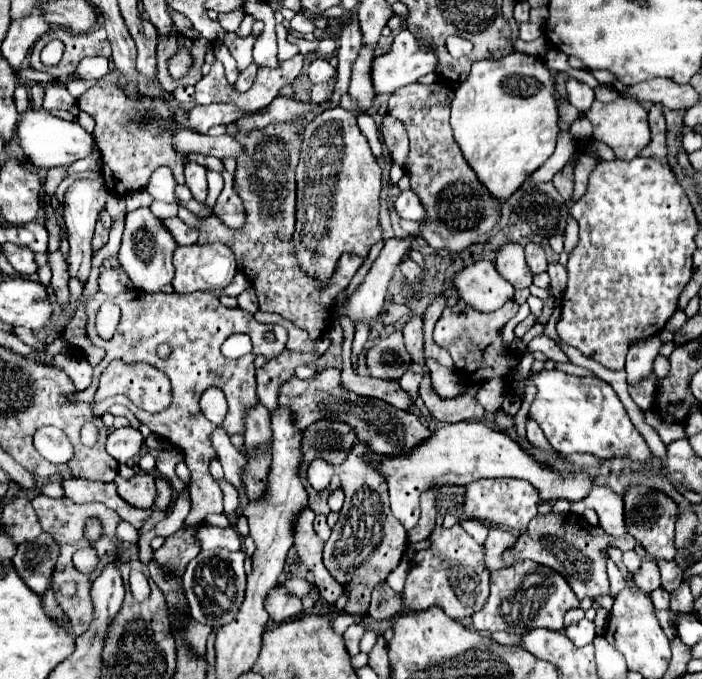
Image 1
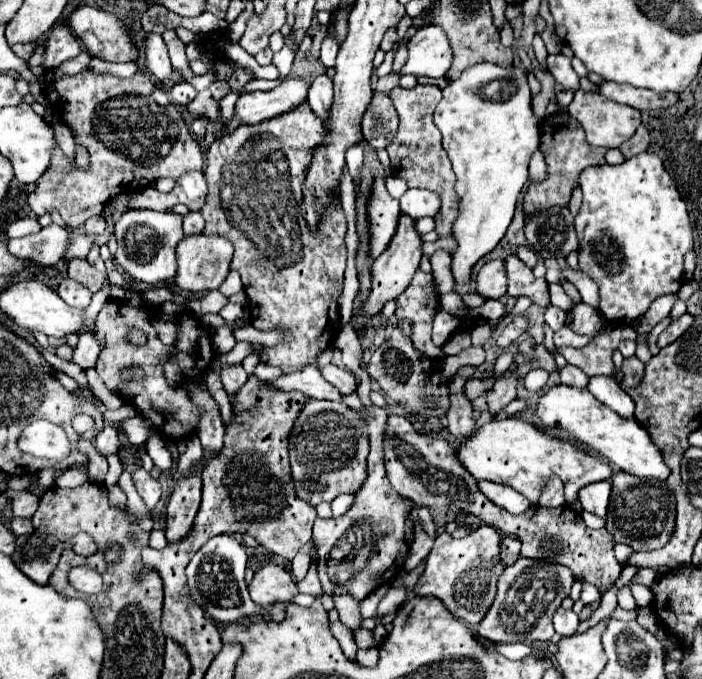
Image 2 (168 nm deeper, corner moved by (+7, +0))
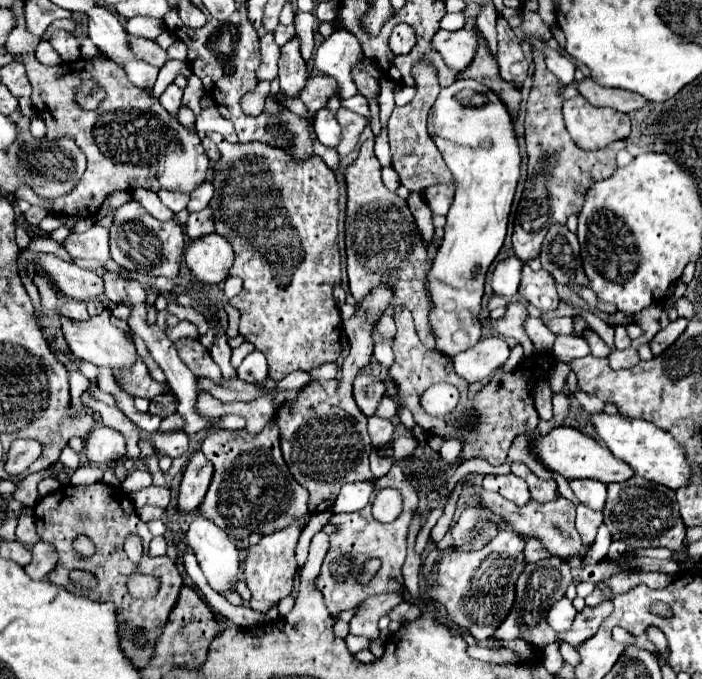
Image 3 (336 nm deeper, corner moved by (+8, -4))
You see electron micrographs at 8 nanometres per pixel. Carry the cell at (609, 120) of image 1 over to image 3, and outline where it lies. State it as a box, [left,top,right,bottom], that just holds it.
[564,96,630,150]

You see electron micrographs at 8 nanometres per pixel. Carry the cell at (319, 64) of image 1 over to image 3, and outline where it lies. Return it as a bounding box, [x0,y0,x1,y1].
[314,108,340,148]

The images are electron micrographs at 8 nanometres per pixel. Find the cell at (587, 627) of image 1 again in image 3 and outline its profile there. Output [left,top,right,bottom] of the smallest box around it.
[548,596,576,630]

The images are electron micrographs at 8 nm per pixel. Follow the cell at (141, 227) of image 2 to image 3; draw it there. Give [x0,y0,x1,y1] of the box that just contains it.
[110,200,184,278]

